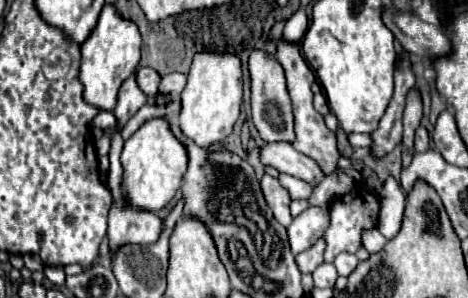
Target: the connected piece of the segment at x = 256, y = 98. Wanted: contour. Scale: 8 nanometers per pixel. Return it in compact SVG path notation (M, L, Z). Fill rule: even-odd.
M253 50L247 62L249 76L251 76L251 110L253 110L253 124L259 130L265 142L293 142L293 114L291 114L291 98L285 84L285 74L281 64L269 56L265 50Z

